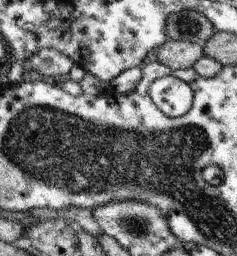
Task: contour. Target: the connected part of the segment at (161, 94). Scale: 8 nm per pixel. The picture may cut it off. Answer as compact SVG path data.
M173 76L158 78L150 84L150 98L154 104L172 118L180 118L190 112L194 100L191 85Z

